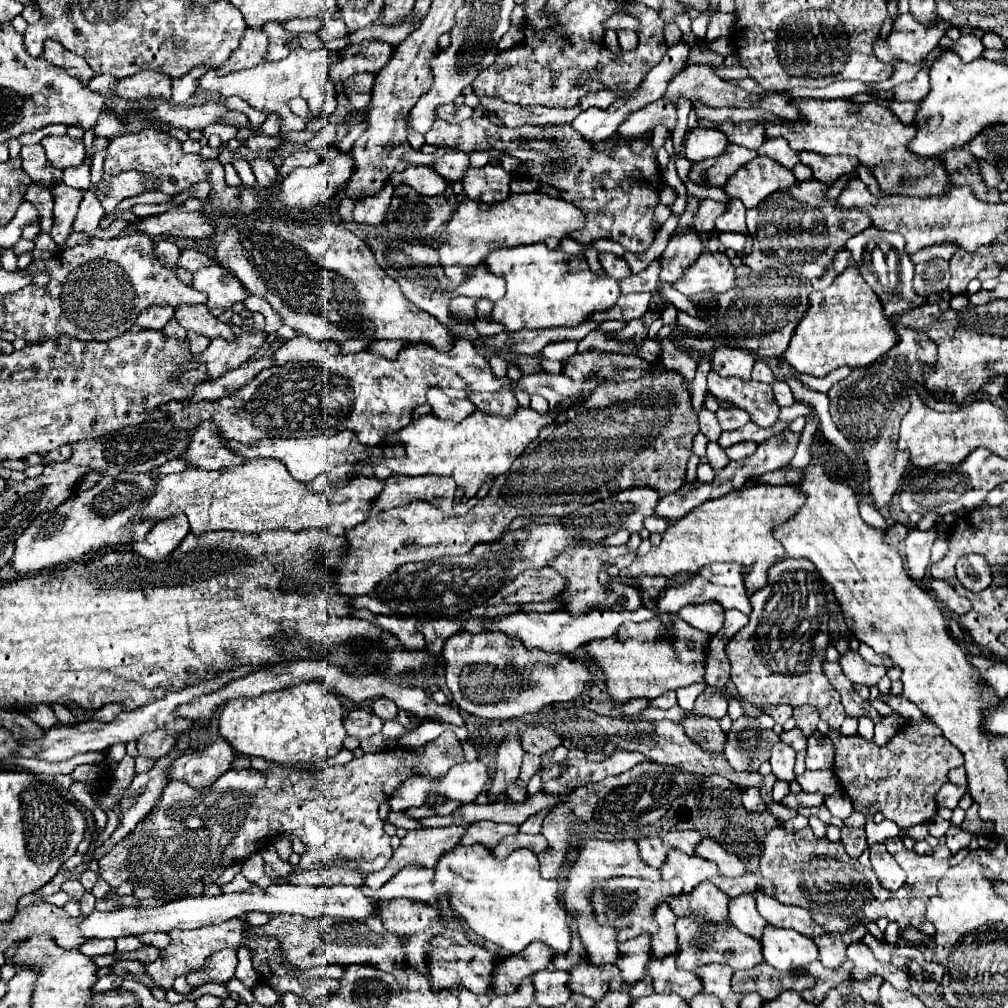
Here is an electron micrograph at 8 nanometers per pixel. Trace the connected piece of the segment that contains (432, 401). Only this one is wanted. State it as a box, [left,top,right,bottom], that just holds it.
[427,387,475,421]

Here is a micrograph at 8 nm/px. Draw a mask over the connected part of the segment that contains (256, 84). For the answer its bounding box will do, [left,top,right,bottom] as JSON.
[199,47,339,131]

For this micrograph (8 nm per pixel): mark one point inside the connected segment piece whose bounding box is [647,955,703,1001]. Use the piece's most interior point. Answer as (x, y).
(666, 976)

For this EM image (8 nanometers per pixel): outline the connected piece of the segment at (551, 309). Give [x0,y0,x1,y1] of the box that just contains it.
[484,243,619,331]

